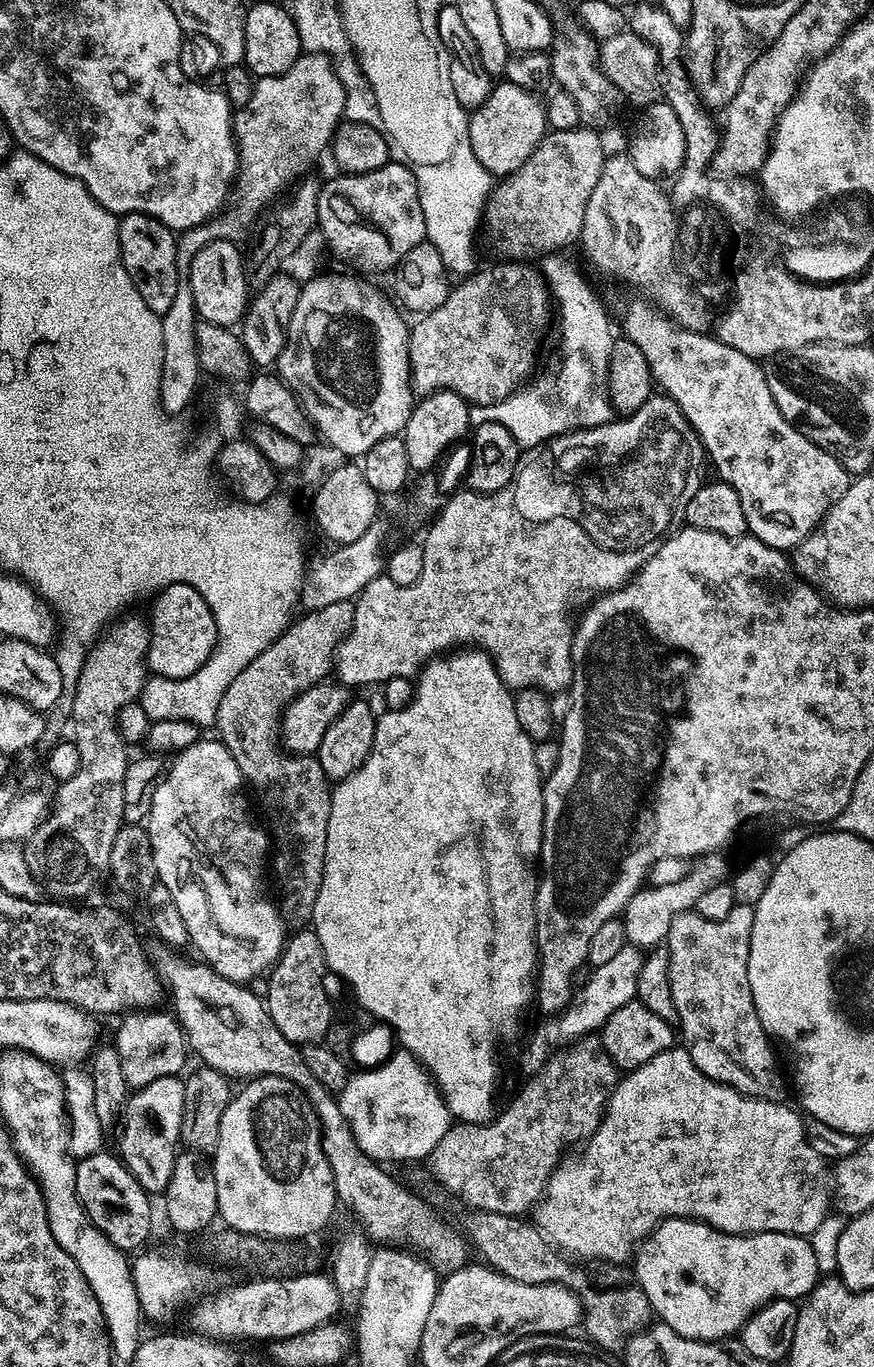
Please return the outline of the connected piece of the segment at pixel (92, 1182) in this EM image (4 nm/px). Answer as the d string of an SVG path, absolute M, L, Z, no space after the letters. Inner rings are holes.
M101 1150L83 1157L76 1165L76 1193L85 1214L113 1246L128 1254L131 1248L140 1248L147 1242L152 1232L151 1199L119 1155Z

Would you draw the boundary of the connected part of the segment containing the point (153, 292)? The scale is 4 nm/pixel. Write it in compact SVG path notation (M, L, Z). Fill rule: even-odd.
M129 212L120 220L120 255L144 299L158 314L163 314L180 292L182 264L176 260L177 233L145 212Z

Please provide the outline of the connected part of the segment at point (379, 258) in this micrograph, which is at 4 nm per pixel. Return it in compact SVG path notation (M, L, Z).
M389 162L382 165L378 170L370 170L369 172L354 172L351 174L336 174L333 180L324 180L320 193L318 194L318 230L323 233L330 249L331 255L341 256L344 260L349 260L352 264L357 264L361 268L359 271L364 274L372 274L368 272L384 272L395 269L403 260L406 254L410 254L410 250L414 250L414 246L425 243L428 231L426 230L426 218L422 212L422 202L420 201L420 190L416 176L409 167L403 162Z

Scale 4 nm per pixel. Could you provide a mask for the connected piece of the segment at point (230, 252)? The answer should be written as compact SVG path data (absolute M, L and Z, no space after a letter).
M235 239L218 240L200 250L192 260L190 271L196 297L194 303L199 317L206 324L236 326L245 319L250 307L250 276L246 271L246 256L240 253L239 243Z

